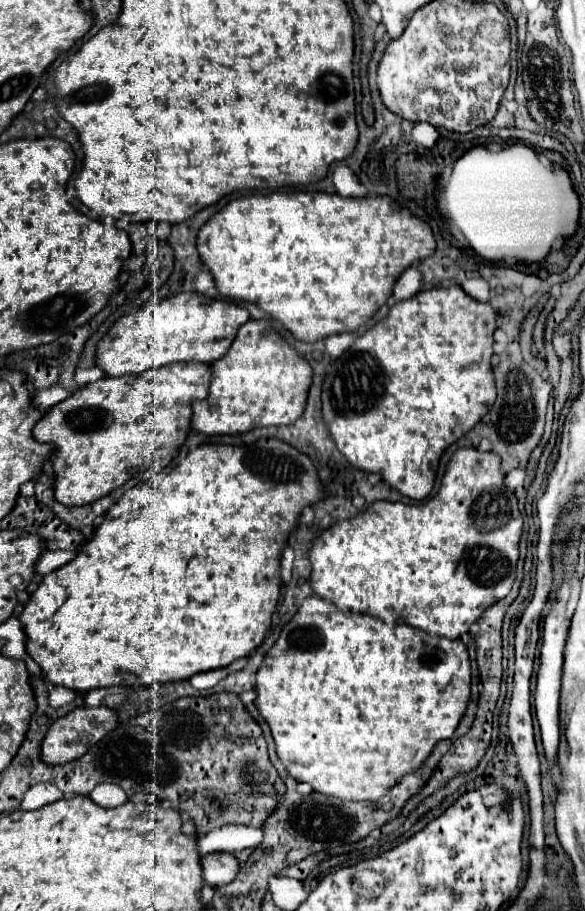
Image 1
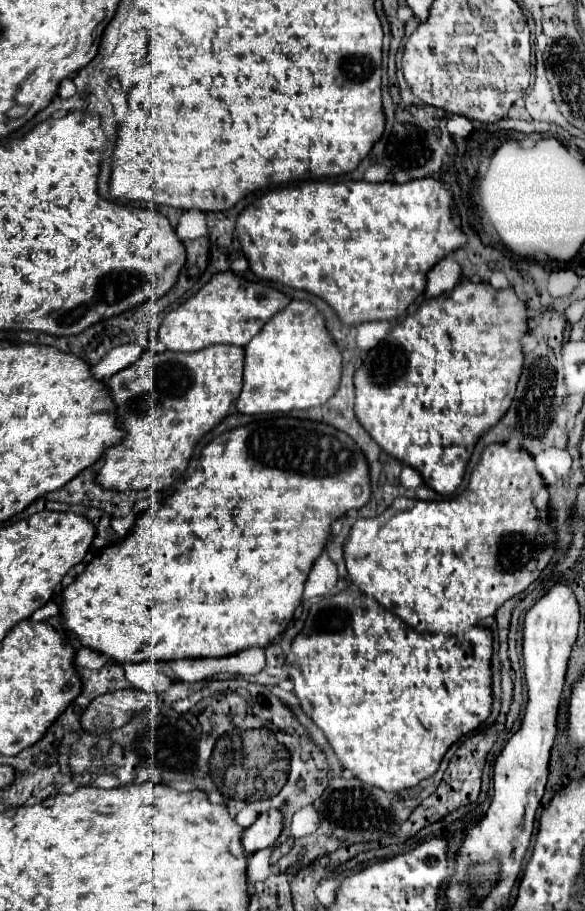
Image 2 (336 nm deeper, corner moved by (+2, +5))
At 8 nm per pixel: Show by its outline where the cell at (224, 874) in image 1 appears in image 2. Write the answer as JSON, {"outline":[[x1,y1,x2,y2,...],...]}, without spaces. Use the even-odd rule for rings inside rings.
{"outline":[[266,810,258,816,258,820,244,830,242,844,248,854,258,852,262,848,274,846,278,836,282,834,282,812,280,810]]}

